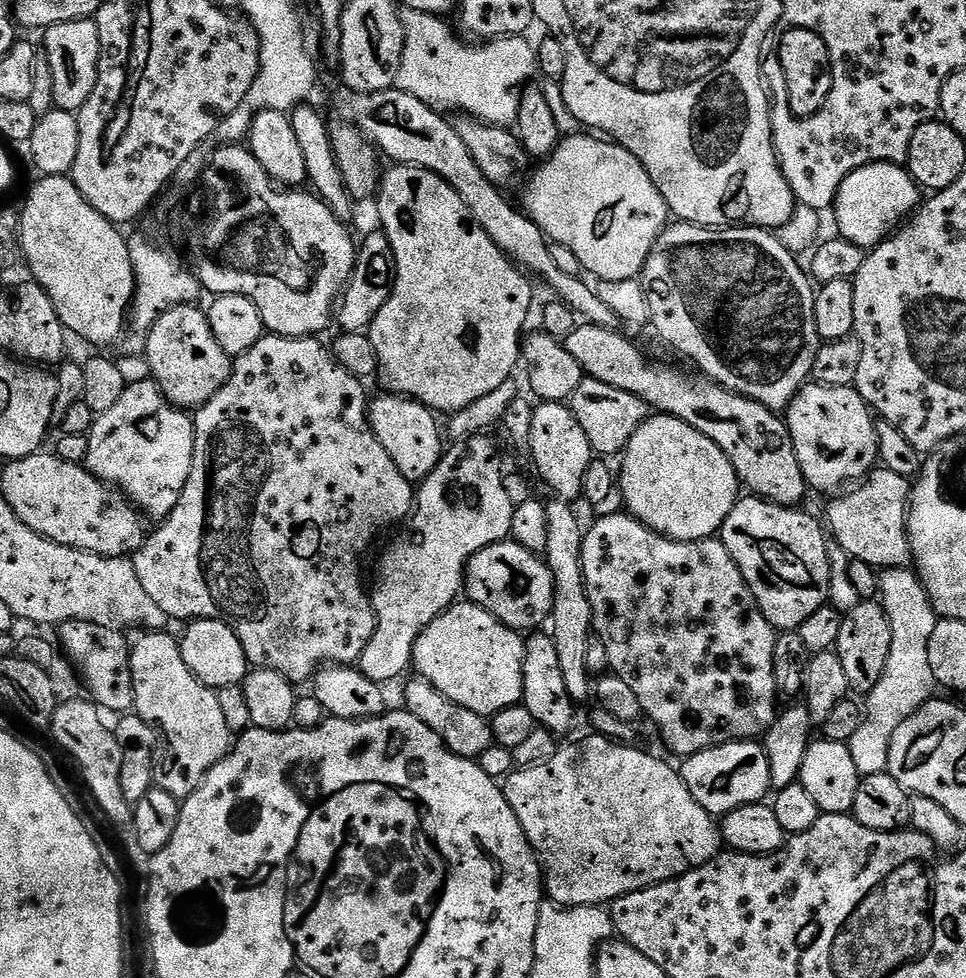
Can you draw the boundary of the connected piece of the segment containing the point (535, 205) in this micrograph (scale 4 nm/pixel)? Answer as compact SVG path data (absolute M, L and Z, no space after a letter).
M581 134L565 135L563 139L561 139L560 144L552 151L552 155L541 163L544 165L542 165L537 172L535 169L535 171L527 177L526 187L523 189L523 192L525 191L524 204L522 203L523 211L544 231L545 236L548 237L552 244L567 246L568 249L578 257L581 269L583 269L585 273L589 272L589 274L587 273L589 277L596 276L595 278L609 280L610 282L635 280L643 273L644 263L648 261L648 255L652 252L652 247L656 244L656 239L664 233L665 228L667 228L670 223L668 203L662 198L658 186L654 186L654 182L650 178L650 174L642 166L642 162L638 162L638 158L634 158L634 154L630 154L630 150L626 150L622 145L607 138L601 138L596 134L584 134L588 136L580 135Z

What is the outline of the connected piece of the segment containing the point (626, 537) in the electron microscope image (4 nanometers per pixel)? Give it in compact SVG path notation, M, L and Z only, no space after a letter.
M621 514L621 516L604 516L591 529L584 533L582 546L582 570L584 585L592 607L592 622L595 635L604 643L604 652L608 655L611 671L622 682L634 690L640 703L640 711L645 717L649 716L660 727L664 740L677 752L680 758L692 756L716 744L726 744L730 740L750 740L767 733L778 715L776 695L778 689L774 678L774 646L776 645L777 629L762 614L756 604L754 594L748 588L748 583L742 578L742 570L730 558L730 550L718 538L706 540L671 540L668 536L659 536L653 528L646 527L641 520Z

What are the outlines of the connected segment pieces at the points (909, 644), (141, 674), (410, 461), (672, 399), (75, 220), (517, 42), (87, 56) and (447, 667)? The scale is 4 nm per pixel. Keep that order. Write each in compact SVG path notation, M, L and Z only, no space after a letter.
M911 567L885 568L879 573L880 591L878 602L886 610L886 618L890 618L890 658L886 658L886 670L882 670L882 678L874 686L874 690L867 693L869 708L862 712L860 731L850 742L854 766L858 766L861 777L873 776L879 772L888 771L888 746L902 722L921 708L925 702L933 699L938 685L934 678L934 670L930 670L930 634L934 634L937 622L936 607L924 589L924 583Z
M145 631L137 635L140 637L137 638L136 644L134 640L131 645L132 689L136 699L134 712L158 733L159 744L154 752L154 764L158 769L154 776L155 783L183 802L190 794L194 794L194 790L203 786L212 767L228 755L234 743L234 734L226 726L222 706L218 706L217 693L204 685L192 673L190 666L186 666L182 658L179 639L175 635L173 637L168 635L167 631Z
M380 394L377 400L375 397L368 405L368 421L378 442L382 442L382 450L390 454L400 473L413 482L425 480L440 465L440 458L446 451L441 425L439 428L435 419L437 417L431 408L409 396Z
M580 322L569 336L563 337L562 345L581 366L585 377L606 382L606 386L618 386L618 390L634 394L649 409L665 416L676 416L682 422L694 426L694 430L706 434L706 438L710 438L710 442L717 444L722 454L726 454L726 458L734 466L736 477L751 495L768 500L771 504L803 505L804 492L809 491L809 486L804 481L802 466L798 466L798 454L794 454L794 442L788 433L787 423L777 413L750 398L731 392L729 388L723 388L703 374L691 376L680 368L667 368L664 364L647 360L643 350L630 337L623 336L620 330Z
M40 176L37 184L28 192L28 201L25 202L24 208L20 212L20 249L24 252L24 260L30 266L32 271L32 280L42 286L42 290L46 290L46 294L50 298L50 302L54 302L58 318L64 324L65 329L69 333L72 332L76 336L81 336L88 344L97 344L97 349L104 350L107 344L112 344L121 339L125 335L126 325L130 319L130 309L133 306L133 296L136 290L135 270L132 268L130 254L127 252L126 236L117 225L112 224L102 214L98 214L98 210L94 210L94 206L90 206L90 202L86 202L86 198L78 190L78 186L68 176Z
M401 7L400 21L404 31L404 45L395 87L401 88L406 94L414 94L414 98L445 113L453 111L452 113L472 116L484 124L515 125L516 115L520 110L520 93L531 81L528 79L532 75L535 77L538 72L536 48L528 45L524 36L501 36L498 40L463 44L452 33L451 26L444 18L431 12Z
M95 19L71 20L55 24L43 33L42 52L48 56L54 76L55 107L67 112L79 113L81 106L94 94L100 65L100 39Z
M457 602L422 630L414 642L412 668L420 671L417 672L419 679L428 680L430 686L450 698L450 702L458 702L458 706L466 706L466 710L474 710L474 714L491 718L524 699L524 642L525 637L521 633L505 626L482 606Z

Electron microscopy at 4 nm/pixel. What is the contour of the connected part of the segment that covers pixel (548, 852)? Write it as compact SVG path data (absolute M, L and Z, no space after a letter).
M591 734L577 744L568 744L561 747L546 762L531 764L528 768L517 767L508 773L502 787L506 802L510 802L510 810L518 818L526 838L532 843L532 848L540 857L540 863L546 873L546 896L553 904L565 908L586 908L589 906L608 906L613 900L626 894L634 894L643 888L673 880L676 876L686 874L691 868L702 866L707 860L713 860L722 848L722 832L717 821L694 802L694 794L686 790L686 782L680 777L675 767L671 768L664 760L643 752L640 748L632 748L631 743L618 740L609 740L607 736Z

